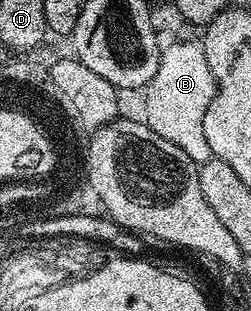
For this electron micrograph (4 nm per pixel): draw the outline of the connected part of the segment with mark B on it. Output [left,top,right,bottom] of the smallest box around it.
[145,40,218,163]

